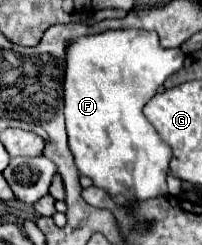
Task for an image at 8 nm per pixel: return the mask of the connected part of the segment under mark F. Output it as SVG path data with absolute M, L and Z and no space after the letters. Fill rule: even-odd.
M117 29L77 37L77 41L69 41L65 51L65 121L69 149L79 173L91 177L93 183L105 189L111 197L125 195L129 201L145 201L167 195L165 179L171 149L143 115L143 105L159 91L169 75L181 69L185 53L181 49L163 49L157 33L145 29Z

